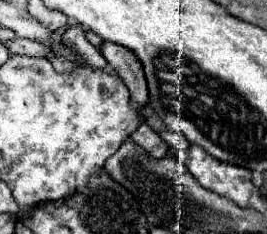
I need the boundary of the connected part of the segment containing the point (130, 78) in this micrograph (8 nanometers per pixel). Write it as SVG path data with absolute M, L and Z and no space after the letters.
M104 41L100 45L100 51L108 65L118 73L118 77L126 83L130 89L130 99L134 105L144 107L148 103L148 87L146 87L146 77L140 59L130 51L128 47L120 47L118 43Z

